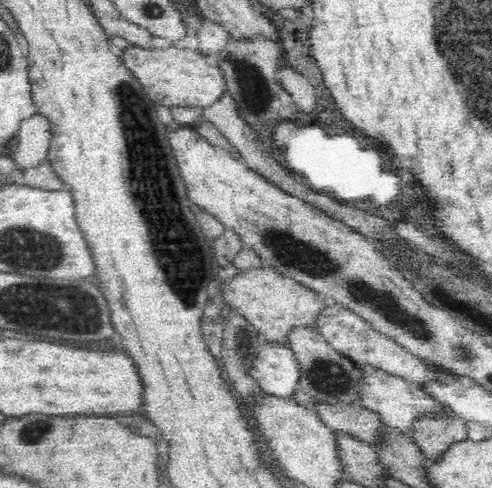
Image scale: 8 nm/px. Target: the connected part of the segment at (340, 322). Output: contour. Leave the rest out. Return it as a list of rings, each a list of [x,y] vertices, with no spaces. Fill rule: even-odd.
[[[327,300],[323,304],[322,308],[318,310],[318,314],[314,316],[313,326],[316,326],[328,345],[348,357],[355,365],[370,364],[384,372],[397,374],[408,381],[414,381],[418,384],[422,380],[434,380],[435,377],[441,378],[444,375],[442,372],[427,366],[420,357],[408,352],[391,338],[374,330],[370,324],[357,314],[354,314],[349,308],[336,302]]]

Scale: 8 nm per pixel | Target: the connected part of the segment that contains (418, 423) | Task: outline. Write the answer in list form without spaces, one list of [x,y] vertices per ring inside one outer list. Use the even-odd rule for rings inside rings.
[[[441,407],[432,414],[424,412],[414,418],[408,434],[420,455],[426,460],[435,460],[452,442],[467,438],[467,427],[465,420],[454,411]]]

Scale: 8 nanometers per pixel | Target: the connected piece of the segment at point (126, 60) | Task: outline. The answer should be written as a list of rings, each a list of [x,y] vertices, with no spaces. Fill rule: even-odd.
[[[174,43],[169,48],[154,48],[151,46],[126,46],[118,57],[122,64],[136,77],[146,96],[158,105],[171,106],[199,106],[206,107],[220,98],[225,90],[225,80],[218,67],[206,63],[205,54],[199,50],[192,51],[188,48],[176,46]]]

